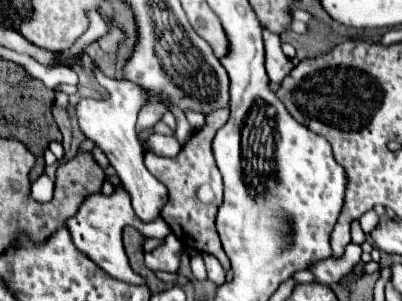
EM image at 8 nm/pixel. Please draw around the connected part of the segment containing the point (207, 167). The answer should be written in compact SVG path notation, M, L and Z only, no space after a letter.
M221 107L207 113L205 125L191 135L191 139L183 145L179 155L173 159L165 159L161 155L145 151L145 165L169 189L169 201L161 209L161 217L167 221L171 231L177 237L181 237L187 249L191 247L191 249L215 255L225 267L225 271L229 271L229 259L221 247L221 241L215 229L215 213L223 201L223 191L221 191L221 173L215 165L213 151L211 151L211 141L217 129L221 129L227 123L227 117L229 117L229 107Z

